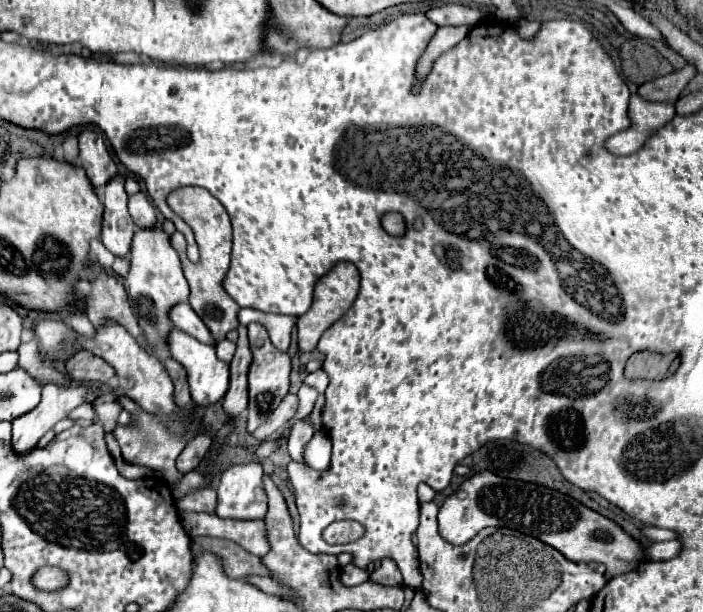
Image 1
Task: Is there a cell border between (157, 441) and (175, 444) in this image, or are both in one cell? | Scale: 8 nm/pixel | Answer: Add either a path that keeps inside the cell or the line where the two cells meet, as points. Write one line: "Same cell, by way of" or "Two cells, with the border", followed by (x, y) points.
Same cell, by way of (166, 441)

